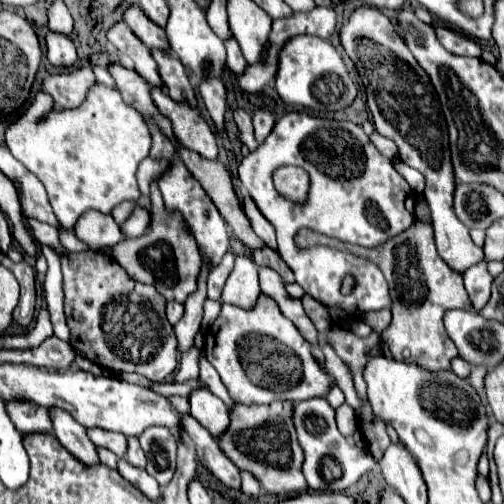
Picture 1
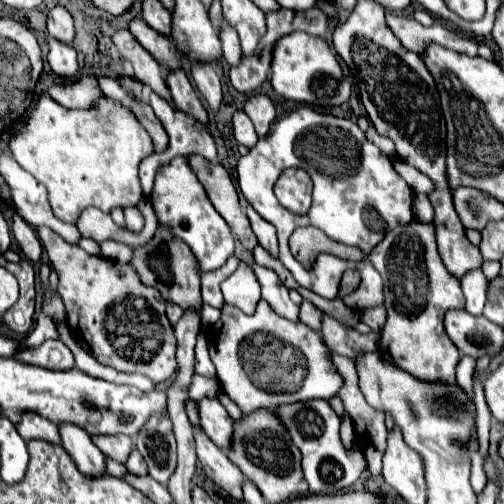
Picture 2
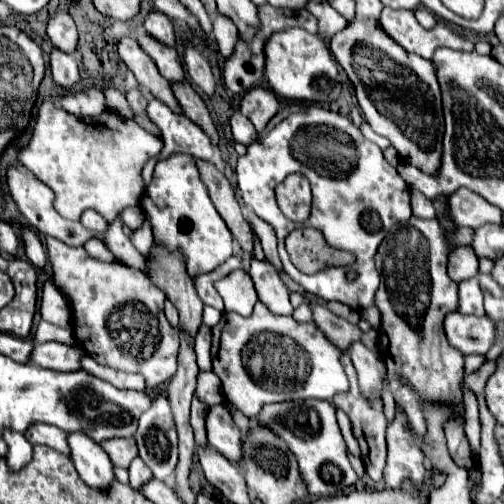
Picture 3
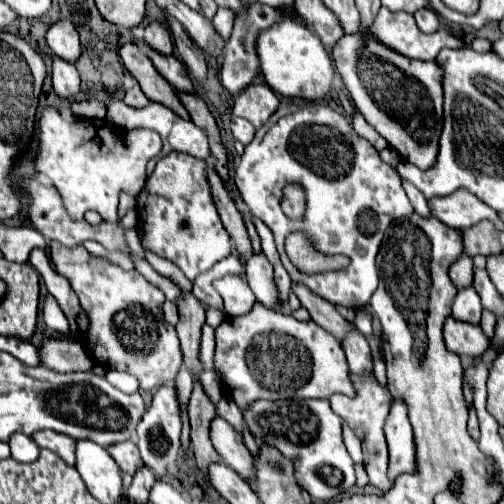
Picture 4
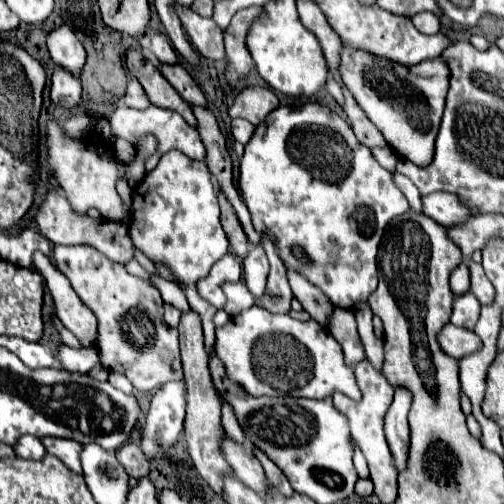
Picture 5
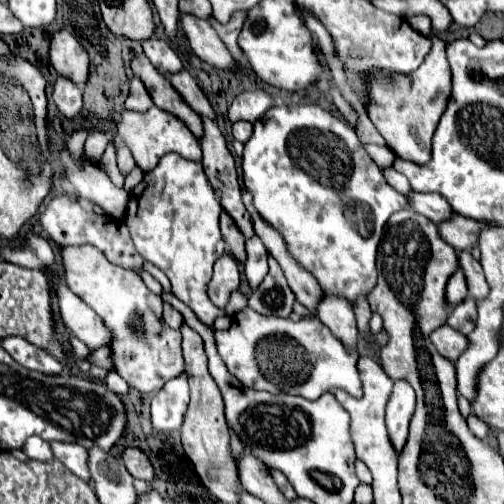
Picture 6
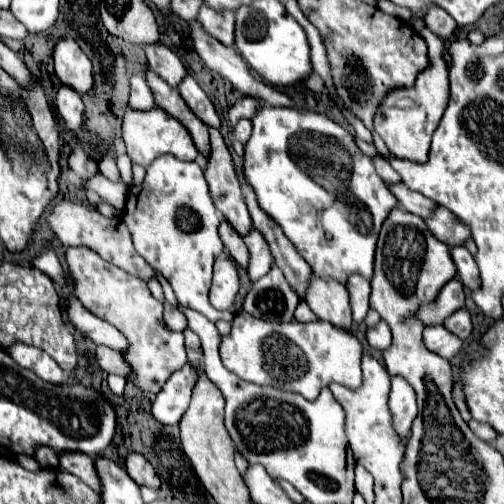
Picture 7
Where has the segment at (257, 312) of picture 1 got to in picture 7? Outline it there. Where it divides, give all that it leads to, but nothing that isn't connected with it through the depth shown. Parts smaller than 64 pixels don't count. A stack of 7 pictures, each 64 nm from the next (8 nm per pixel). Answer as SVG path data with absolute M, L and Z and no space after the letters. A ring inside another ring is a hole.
M240 310L234 316L232 322L232 332L228 336L222 336L220 340L220 356L224 366L240 376L246 382L262 384L262 386L274 386L290 392L298 392L306 396L308 400L316 400L322 388L328 384L342 384L350 390L358 390L362 386L362 376L360 376L360 358L362 358L362 346L356 340L354 334L332 328L328 322L268 322L268 320L258 320L256 316Z

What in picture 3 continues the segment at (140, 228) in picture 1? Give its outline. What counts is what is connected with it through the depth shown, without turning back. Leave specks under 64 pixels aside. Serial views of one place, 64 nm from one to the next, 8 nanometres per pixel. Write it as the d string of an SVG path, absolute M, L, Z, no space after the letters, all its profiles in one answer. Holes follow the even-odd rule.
M134 206L134 208L126 208L122 212L122 222L130 228L130 230L138 230L144 222L144 212L140 206Z

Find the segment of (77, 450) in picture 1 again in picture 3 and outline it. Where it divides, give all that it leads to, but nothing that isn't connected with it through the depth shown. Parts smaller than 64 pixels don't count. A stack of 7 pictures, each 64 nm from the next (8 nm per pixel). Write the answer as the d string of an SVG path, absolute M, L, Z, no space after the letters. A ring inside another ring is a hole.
M70 432L68 446L70 458L86 484L92 484L92 488L108 488L114 482L112 462L98 442L88 440L84 432Z

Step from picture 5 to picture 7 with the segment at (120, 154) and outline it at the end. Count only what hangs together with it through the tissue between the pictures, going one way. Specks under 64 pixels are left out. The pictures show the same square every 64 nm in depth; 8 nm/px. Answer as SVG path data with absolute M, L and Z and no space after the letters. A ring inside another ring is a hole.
M123 154L117 157L116 164L117 164L122 182L127 187L130 187L133 182L131 159L127 154Z

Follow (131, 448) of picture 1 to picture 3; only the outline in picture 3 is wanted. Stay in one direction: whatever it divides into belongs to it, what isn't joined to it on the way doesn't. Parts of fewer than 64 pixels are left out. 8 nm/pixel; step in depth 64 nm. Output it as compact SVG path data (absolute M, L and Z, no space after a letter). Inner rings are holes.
M140 456L132 460L132 464L130 464L128 472L130 472L130 486L132 486L134 490L140 490L140 484L144 484L144 480L152 478L150 468L146 468L146 464L142 462L142 458L140 458Z

